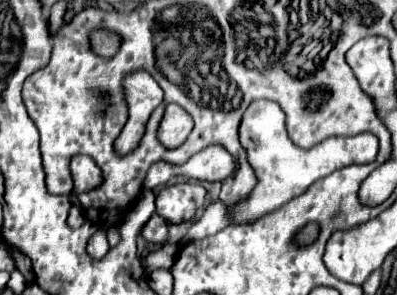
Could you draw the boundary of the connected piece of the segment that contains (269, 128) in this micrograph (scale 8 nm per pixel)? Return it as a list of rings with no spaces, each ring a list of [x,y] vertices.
[[[254,101],[240,123],[240,143],[246,149],[248,161],[256,173],[256,187],[250,191],[250,195],[242,201],[242,203],[234,203],[228,205],[222,201],[210,203],[202,215],[202,219],[198,219],[190,231],[182,237],[180,243],[190,243],[194,239],[202,239],[206,235],[214,235],[218,231],[222,231],[226,225],[234,223],[254,223],[258,221],[262,215],[272,213],[274,209],[282,207],[286,201],[302,195],[314,181],[330,175],[336,169],[354,165],[354,163],[370,163],[376,153],[378,153],[378,139],[374,139],[374,135],[358,135],[358,137],[330,137],[322,143],[318,143],[312,149],[300,149],[296,147],[284,127],[284,115],[282,109],[278,105],[274,105],[274,101]]]

